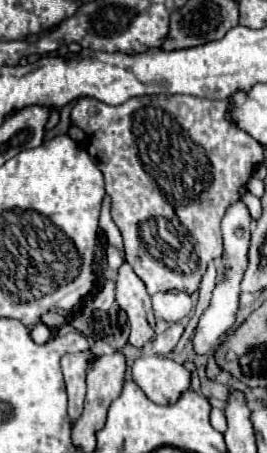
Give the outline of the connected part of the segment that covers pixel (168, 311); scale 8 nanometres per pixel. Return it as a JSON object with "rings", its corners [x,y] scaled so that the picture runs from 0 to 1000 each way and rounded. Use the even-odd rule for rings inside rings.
{"rings":[[[592,645],[569,653],[569,680],[584,702],[629,706],[629,711],[674,711],[682,702],[697,702],[719,680],[727,667],[712,658],[712,649],[697,645]]]}

